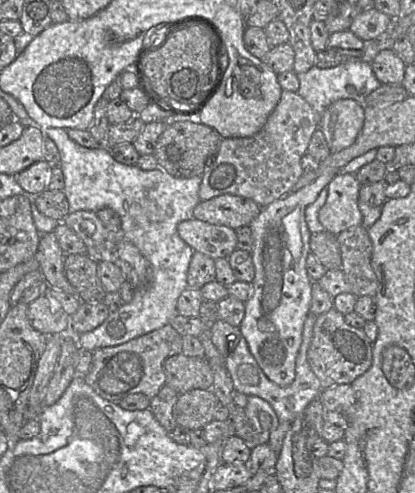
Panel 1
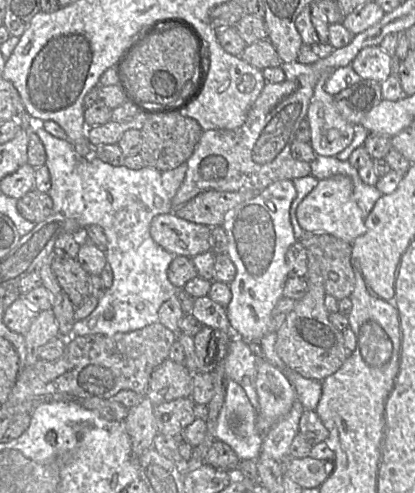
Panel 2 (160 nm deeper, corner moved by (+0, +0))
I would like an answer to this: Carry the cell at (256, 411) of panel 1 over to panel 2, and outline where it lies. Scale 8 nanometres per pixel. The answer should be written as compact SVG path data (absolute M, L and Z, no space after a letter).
M227 380L223 407L217 418L214 437L228 444L240 460L257 461L264 437L256 427L257 410L243 387Z

